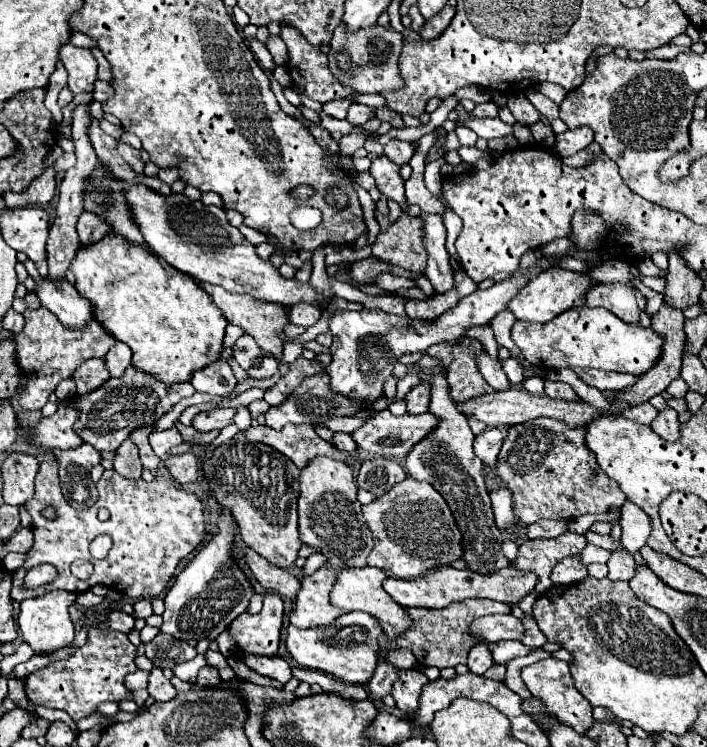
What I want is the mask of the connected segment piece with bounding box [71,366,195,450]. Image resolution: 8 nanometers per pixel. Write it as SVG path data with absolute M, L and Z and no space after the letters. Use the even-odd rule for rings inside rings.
M129 366L129 370L125 370L125 378L111 378L111 382L105 382L105 386L93 390L93 394L75 396L71 402L81 412L77 430L83 442L95 446L97 450L117 450L133 430L153 424L165 412L169 412L181 398L193 394L195 388L189 382L177 382L167 386L151 374Z

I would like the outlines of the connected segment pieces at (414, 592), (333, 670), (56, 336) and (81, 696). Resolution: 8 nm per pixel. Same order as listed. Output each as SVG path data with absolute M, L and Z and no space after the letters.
M441 566L437 570L425 572L421 578L415 580L401 580L401 578L387 578L383 582L385 590L395 598L397 604L405 608L427 608L427 610L443 610L445 606L457 602L457 600L467 600L467 598L487 598L505 604L519 604L537 584L537 576L527 570L517 570L517 568L501 568L493 574L479 574L471 570L455 570L451 566Z
M343 614L329 626L317 626L317 628L297 628L289 624L287 628L287 650L289 654L299 662L299 666L321 670L329 676L335 676L341 682L347 684L367 684L377 668L377 636L383 634L381 624L371 614Z
M43 306L37 310L25 310L25 328L17 334L17 358L19 366L25 374L25 386L19 394L19 402L27 410L39 410L45 406L49 394L57 388L57 384L65 378L71 378L73 372L81 366L81 362L89 358L103 358L117 340L97 322L89 322L85 330L65 330L49 310Z
M91 626L85 646L75 650L67 660L53 662L27 676L27 698L31 700L31 704L43 704L47 708L65 710L75 722L95 712L103 702L121 702L125 698L131 700L133 694L125 686L125 676L137 672L135 650L137 648L129 642L127 634L99 630L97 626Z

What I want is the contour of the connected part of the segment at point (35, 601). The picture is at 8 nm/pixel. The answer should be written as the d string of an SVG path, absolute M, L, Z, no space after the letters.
M53 590L53 592L45 594L45 596L29 598L29 600L21 602L21 610L19 610L19 616L17 616L19 634L21 634L23 642L33 648L35 654L57 650L57 648L63 648L63 646L73 642L75 628L73 628L73 622L69 618L67 608L69 608L71 602L75 602L75 596L77 594L67 592L67 590Z

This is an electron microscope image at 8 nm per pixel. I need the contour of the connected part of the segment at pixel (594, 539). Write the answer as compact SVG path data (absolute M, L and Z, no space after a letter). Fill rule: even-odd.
M587 530L587 532L585 532L585 538L587 538L587 542L593 544L593 546L601 546L601 548L605 548L605 550L613 550L613 548L615 548L615 542L611 540L611 536L603 536L603 534L597 534L597 532Z

